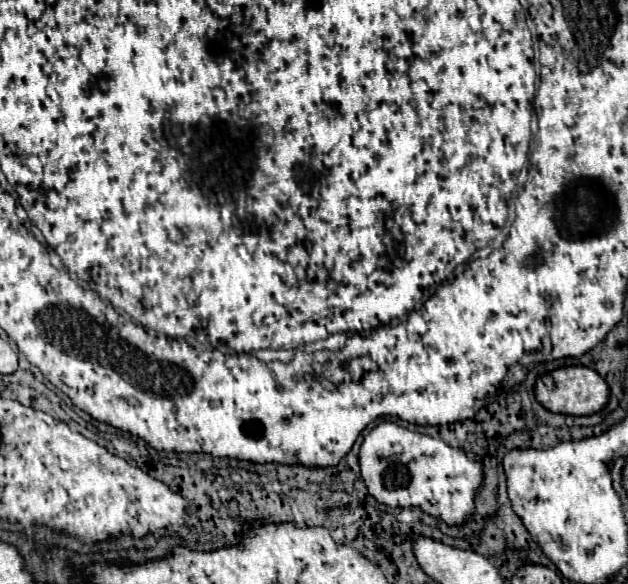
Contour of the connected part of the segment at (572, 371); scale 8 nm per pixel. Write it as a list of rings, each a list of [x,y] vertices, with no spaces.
[[[564,366],[564,368],[556,368],[554,372],[550,372],[550,376],[554,378],[554,388],[548,388],[540,378],[536,380],[536,386],[534,386],[536,400],[546,410],[550,410],[550,412],[572,414],[572,416],[594,414],[608,400],[608,386],[606,386],[606,382],[594,370],[590,370],[586,366]]]

